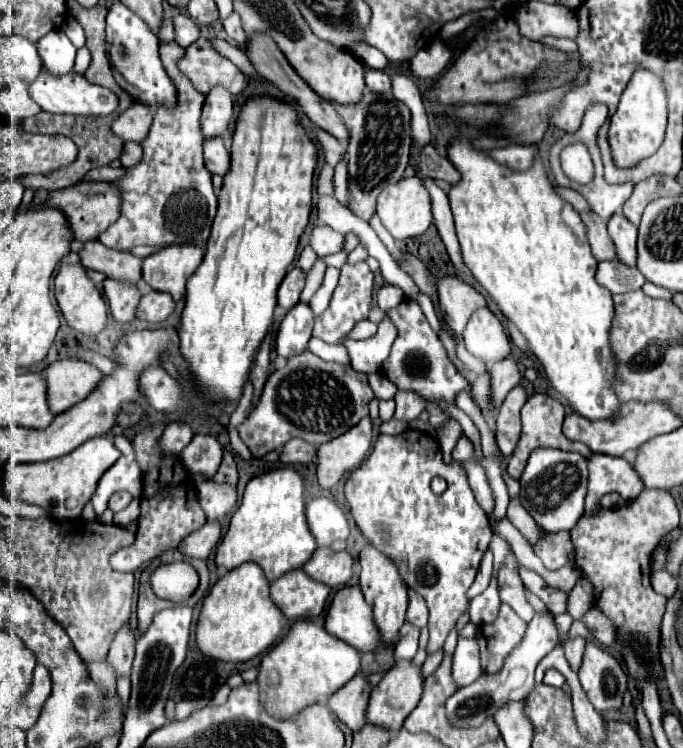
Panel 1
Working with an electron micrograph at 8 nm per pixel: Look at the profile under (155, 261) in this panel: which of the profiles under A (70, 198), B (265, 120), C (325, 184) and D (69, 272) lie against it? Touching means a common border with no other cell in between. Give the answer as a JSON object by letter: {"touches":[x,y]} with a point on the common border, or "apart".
{"A":"apart","B":{"touches":[193,273]},"C":"apart","D":"apart"}

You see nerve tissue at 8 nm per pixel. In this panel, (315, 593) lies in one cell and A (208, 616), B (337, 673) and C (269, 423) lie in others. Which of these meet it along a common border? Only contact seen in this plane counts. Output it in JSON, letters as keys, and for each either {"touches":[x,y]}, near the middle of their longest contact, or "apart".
{"A":{"touches":[275,603]},"B":{"touches":[302,618]},"C":"apart"}

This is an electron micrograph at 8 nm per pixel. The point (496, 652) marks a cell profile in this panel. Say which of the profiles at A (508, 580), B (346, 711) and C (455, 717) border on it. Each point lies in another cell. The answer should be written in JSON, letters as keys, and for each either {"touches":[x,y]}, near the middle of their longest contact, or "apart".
{"A":{"touches":[514,611]},"B":"apart","C":{"touches":[510,653]}}

